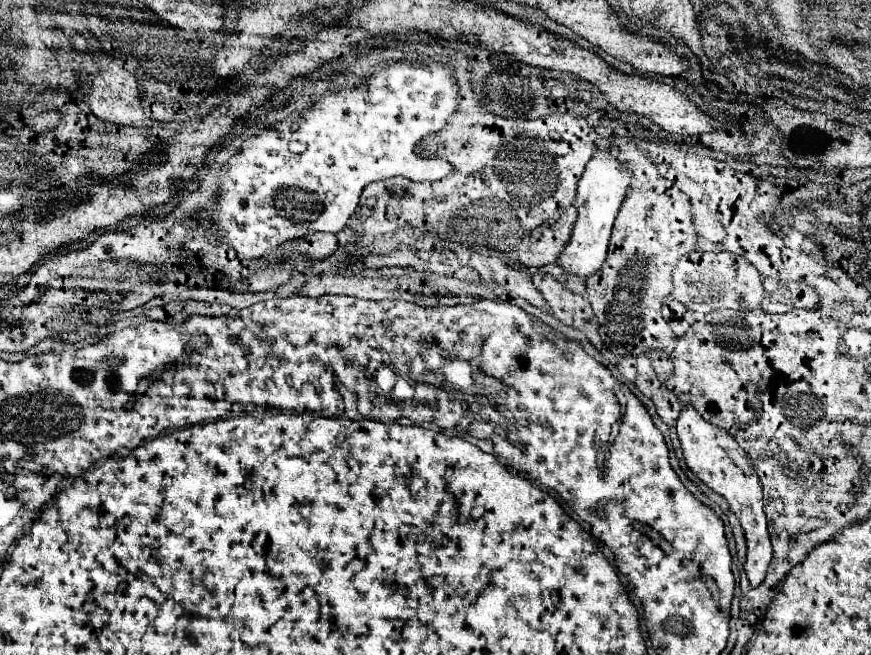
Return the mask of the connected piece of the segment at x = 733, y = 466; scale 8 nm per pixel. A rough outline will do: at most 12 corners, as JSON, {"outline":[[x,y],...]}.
{"outline":[[692,407],[676,421],[688,469],[740,519],[750,587],[772,545],[750,457]]}

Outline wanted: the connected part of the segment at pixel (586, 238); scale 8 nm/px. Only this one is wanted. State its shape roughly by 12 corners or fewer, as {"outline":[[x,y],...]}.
{"outline":[[596,151],[578,183],[564,273],[602,267],[630,171]]}

